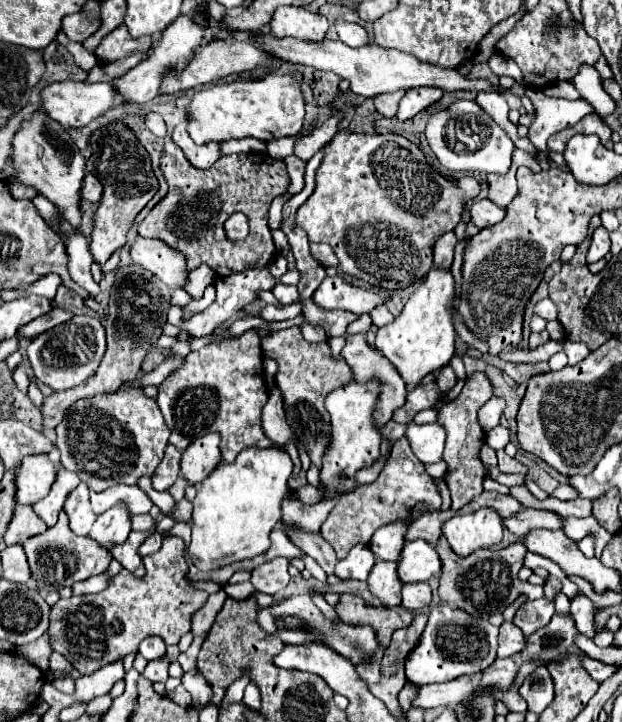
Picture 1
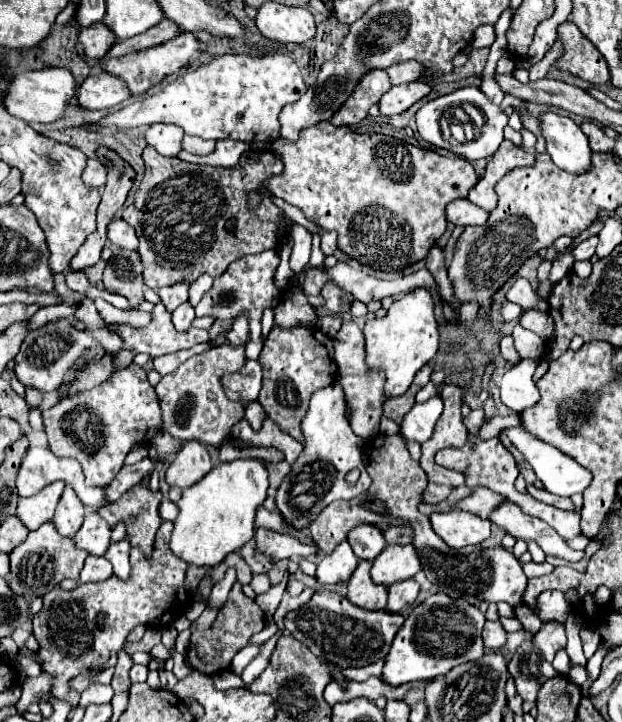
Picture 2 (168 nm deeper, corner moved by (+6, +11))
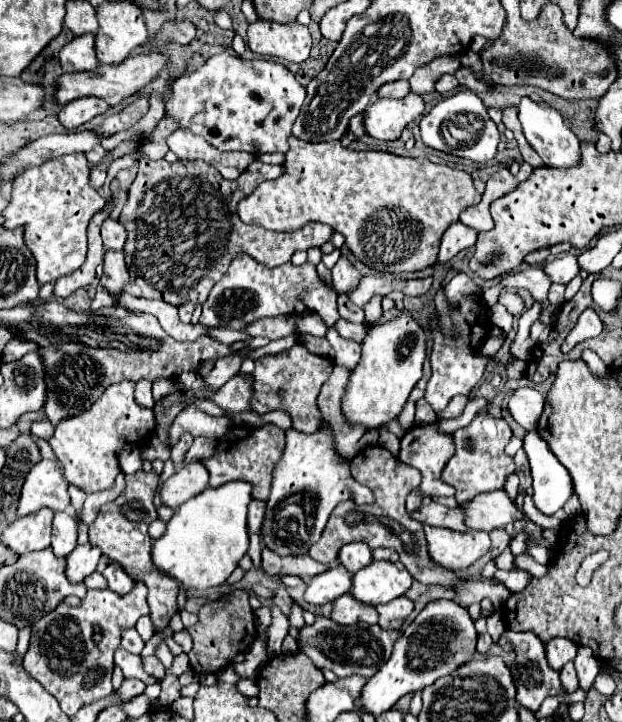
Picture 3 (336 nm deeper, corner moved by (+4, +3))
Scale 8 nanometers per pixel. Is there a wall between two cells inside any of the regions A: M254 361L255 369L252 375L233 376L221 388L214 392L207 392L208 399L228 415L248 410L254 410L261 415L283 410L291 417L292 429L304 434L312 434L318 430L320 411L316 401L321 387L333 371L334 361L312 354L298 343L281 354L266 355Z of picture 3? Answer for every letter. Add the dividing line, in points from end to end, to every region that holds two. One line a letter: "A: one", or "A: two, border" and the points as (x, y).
A: two, border (252, 375), (249, 401), (249, 406), (252, 409)

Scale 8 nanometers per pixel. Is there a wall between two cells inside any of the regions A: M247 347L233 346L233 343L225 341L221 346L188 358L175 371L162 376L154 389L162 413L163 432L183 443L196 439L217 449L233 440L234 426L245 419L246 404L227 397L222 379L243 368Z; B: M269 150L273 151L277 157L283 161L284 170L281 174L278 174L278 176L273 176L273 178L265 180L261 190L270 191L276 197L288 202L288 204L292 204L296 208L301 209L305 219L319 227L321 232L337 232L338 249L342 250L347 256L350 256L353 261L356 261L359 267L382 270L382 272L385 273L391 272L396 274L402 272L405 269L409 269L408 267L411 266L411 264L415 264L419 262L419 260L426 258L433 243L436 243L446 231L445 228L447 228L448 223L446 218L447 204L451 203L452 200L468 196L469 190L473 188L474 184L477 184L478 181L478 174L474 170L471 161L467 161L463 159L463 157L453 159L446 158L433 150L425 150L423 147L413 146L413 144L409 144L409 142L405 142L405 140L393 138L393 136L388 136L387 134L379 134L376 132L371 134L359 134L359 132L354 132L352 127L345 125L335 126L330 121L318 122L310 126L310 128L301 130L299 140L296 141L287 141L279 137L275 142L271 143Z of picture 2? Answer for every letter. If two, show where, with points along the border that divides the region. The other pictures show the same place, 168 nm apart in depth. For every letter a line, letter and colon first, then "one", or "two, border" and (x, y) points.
A: one
B: one

